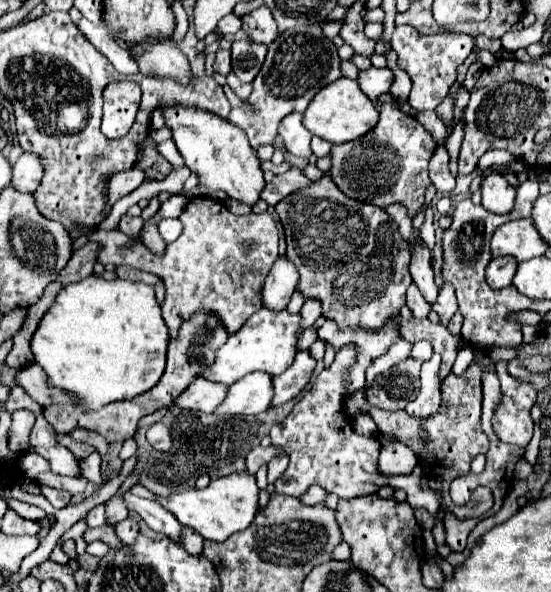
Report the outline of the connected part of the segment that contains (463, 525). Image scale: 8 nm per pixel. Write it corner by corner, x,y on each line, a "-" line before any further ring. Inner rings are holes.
437,492
440,502
440,509
444,510
444,528
446,528
446,544
452,552
462,552
466,548
466,538
472,532
472,528
478,524
480,518
472,520
458,520
452,512
448,512
443,501
441,492

